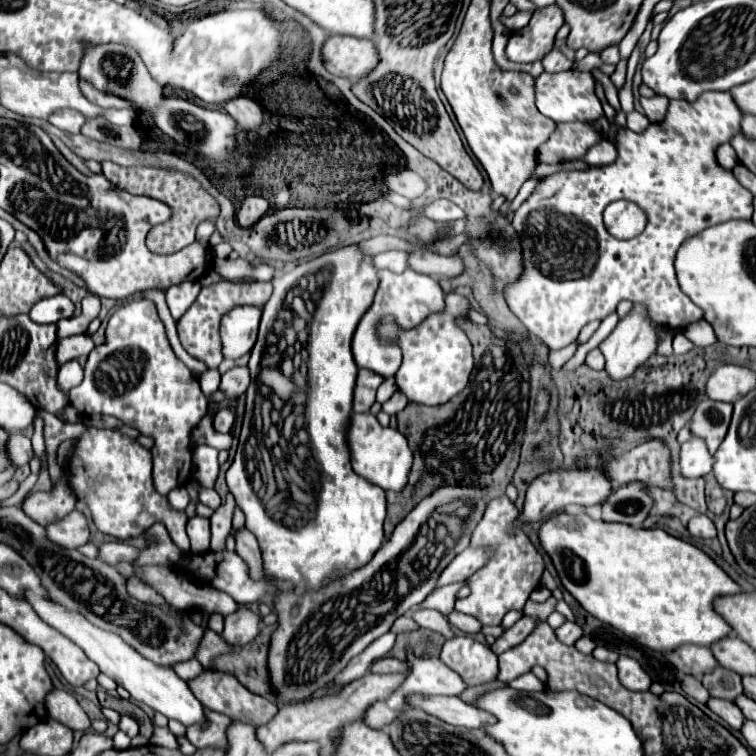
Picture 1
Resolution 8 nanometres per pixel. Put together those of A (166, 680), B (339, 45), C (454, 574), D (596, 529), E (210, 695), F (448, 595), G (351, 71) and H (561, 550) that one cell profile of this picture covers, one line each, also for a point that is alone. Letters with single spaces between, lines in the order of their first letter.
A
B G
C
D H
E
F

